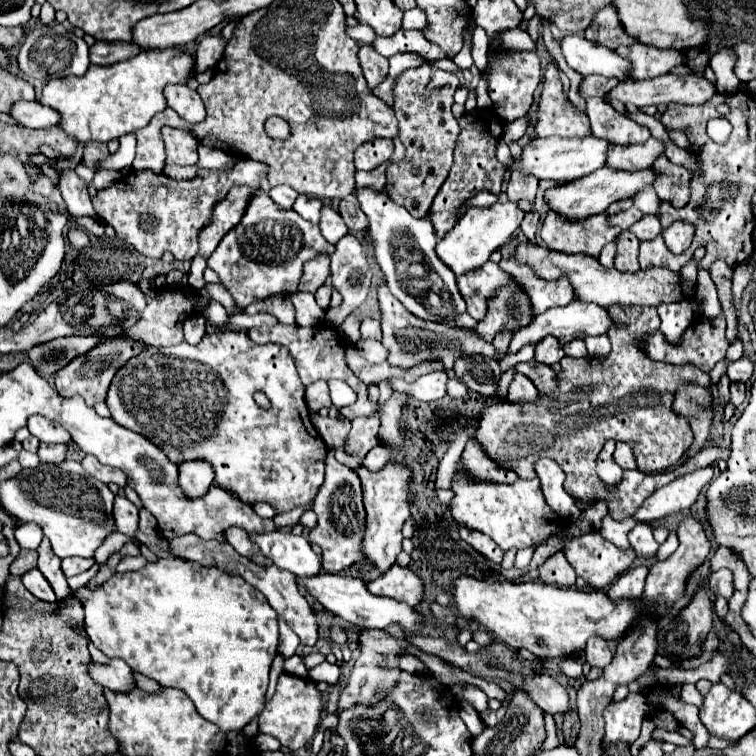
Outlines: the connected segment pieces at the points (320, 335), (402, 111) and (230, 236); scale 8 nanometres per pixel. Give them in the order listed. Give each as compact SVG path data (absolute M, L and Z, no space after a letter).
M321 322L317 326L285 326L285 324L275 324L275 326L257 326L257 328L251 328L247 332L251 336L253 342L259 342L259 344L267 344L267 342L277 342L277 344L283 344L291 350L291 356L295 358L295 364L297 364L297 370L299 370L299 376L301 376L301 382L305 386L317 382L317 380L331 380L331 378L339 378L339 380L345 380L359 396L359 402L355 402L353 406L349 408L339 408L339 414L345 414L347 418L357 418L357 416L371 416L375 410L377 410L377 402L373 402L369 396L367 396L367 384L363 384L353 372L351 368L347 366L347 360L345 360L345 340L343 336L339 334L339 330L335 330L333 326L329 326L327 322Z
M423 64L419 68L411 68L405 70L399 78L397 78L397 86L395 86L395 104L393 110L397 114L399 120L399 140L405 144L407 154L401 162L389 164L387 168L387 184L385 184L385 192L393 202L399 202L399 206L403 206L409 214L415 214L415 218L425 218L441 184L445 182L449 168L453 164L453 148L459 136L459 122L457 118L451 114L451 106L453 106L453 92L459 86L459 76L453 72L443 72L431 64Z
M257 190L251 196L239 226L223 236L207 264L217 272L219 280L229 290L235 306L245 310L249 304L265 300L273 294L295 292L303 264L319 254L329 256L333 248L335 246L321 236L317 224L303 220L295 210L281 210L263 190Z

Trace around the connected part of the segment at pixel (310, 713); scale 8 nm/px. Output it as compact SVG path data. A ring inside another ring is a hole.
M281 672L273 698L265 704L263 712L259 714L259 732L275 736L285 748L295 752L313 740L323 712L323 694L317 690L317 684L313 680Z

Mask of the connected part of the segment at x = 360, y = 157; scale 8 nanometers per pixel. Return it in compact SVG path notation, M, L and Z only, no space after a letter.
M373 138L355 150L355 168L357 170L375 170L377 166L391 160L393 142L385 138Z

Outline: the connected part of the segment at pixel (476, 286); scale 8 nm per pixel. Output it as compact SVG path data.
M487 262L477 270L471 270L457 278L459 292L463 294L467 302L467 312L475 320L483 320L487 314L487 302L503 288L507 282L511 282L513 276L499 268L495 262Z

